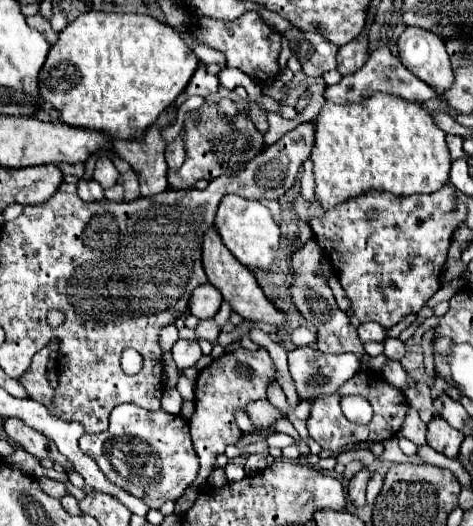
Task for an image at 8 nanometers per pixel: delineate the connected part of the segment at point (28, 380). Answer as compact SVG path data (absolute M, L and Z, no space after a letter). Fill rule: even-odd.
M43 347L41 351L35 353L29 371L25 371L25 375L19 379L21 385L29 391L29 397L43 403L45 407L53 403L55 395L55 389L47 379L47 361L49 361L49 347Z

